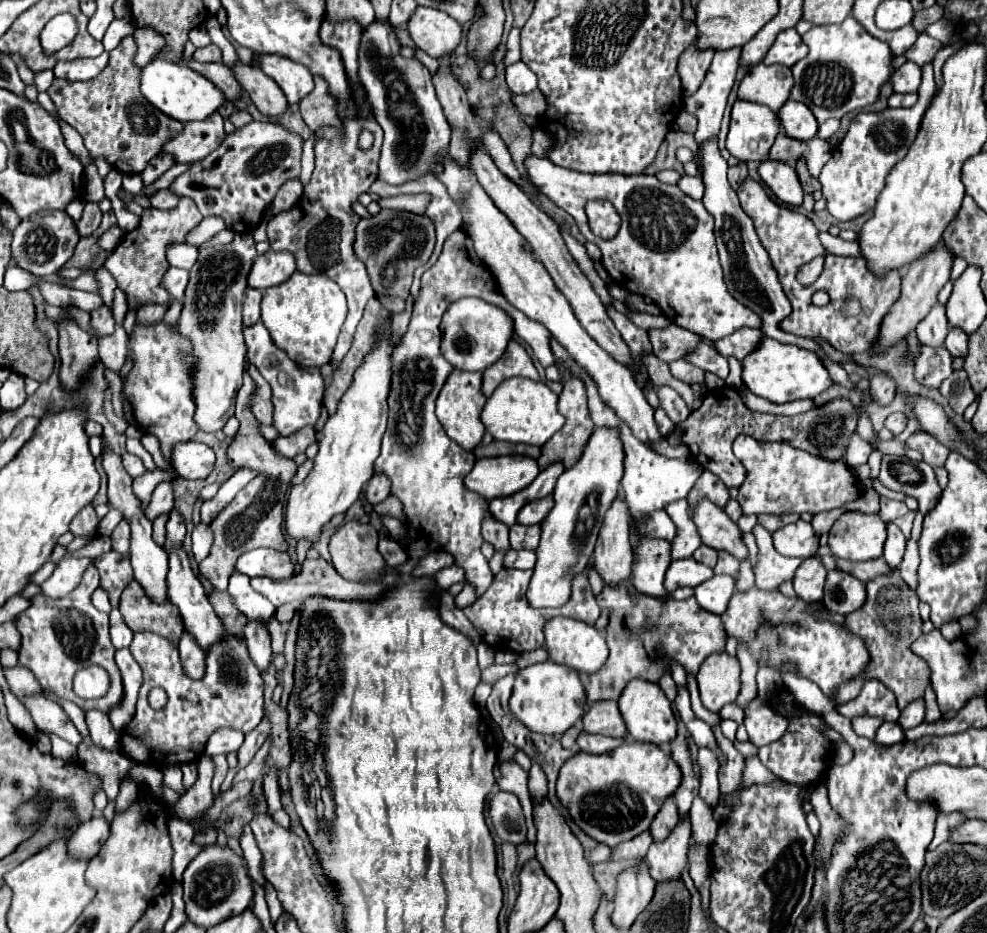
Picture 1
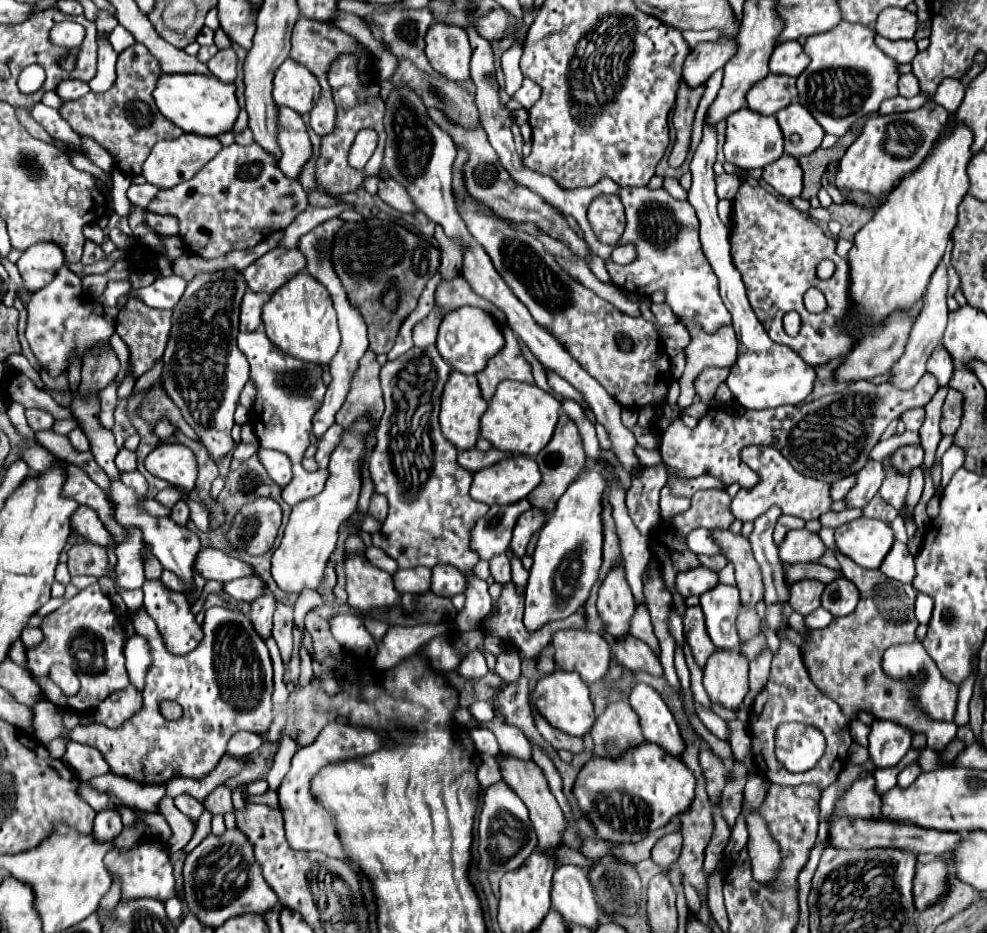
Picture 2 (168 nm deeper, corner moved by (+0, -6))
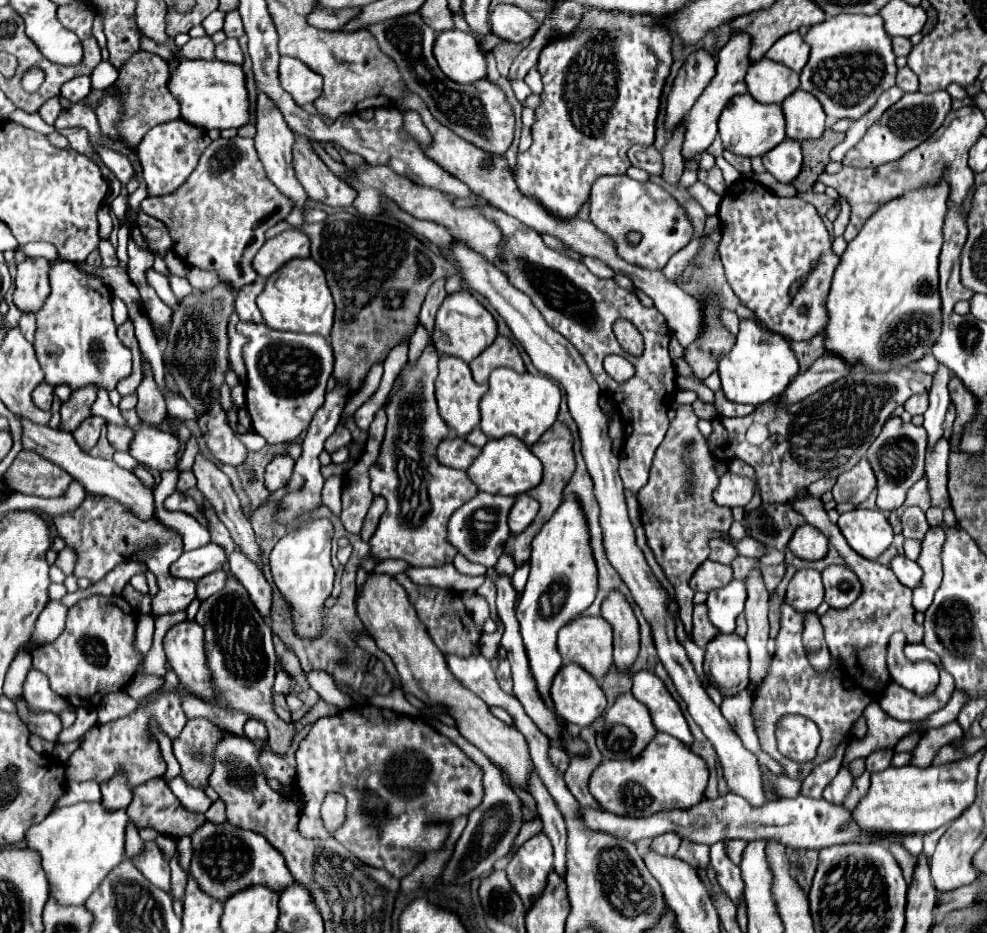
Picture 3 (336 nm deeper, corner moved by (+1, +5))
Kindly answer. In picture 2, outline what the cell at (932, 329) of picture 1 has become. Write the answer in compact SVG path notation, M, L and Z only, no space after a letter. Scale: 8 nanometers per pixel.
M935 348L933 356L927 362L927 372L933 374L939 382L939 386L947 386L949 378L953 374L953 360L949 356L949 352L945 352L945 348Z

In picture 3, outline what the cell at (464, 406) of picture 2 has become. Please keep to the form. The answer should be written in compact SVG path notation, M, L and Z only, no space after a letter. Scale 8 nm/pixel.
M440 355L440 373L436 379L436 399L438 399L438 407L442 411L440 413L442 419L454 429L454 433L458 437L466 437L480 423L478 403L486 391L488 391L488 385L478 385L472 379L470 367L464 361L460 361L458 357Z

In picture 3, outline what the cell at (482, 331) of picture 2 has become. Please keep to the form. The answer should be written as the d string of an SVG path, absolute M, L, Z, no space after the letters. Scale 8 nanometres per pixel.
M458 291L458 293L446 295L444 303L440 305L434 331L432 331L432 343L440 353L454 355L470 363L480 351L484 351L488 345L494 343L496 335L498 335L498 327L492 313L482 303L478 303L478 299L472 293Z

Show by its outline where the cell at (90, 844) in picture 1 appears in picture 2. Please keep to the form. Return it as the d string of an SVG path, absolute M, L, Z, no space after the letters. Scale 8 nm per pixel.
M107 806L105 810L97 812L95 828L93 828L97 840L115 840L121 834L121 830L123 830L123 822L117 806Z

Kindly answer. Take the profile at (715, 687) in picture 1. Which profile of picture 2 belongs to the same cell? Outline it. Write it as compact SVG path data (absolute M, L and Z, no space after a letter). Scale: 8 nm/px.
M715 650L703 668L703 686L711 702L737 708L749 690L749 660L739 650Z

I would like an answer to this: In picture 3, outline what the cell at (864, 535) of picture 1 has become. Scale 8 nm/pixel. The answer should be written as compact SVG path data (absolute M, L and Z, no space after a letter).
M856 507L850 513L842 513L838 527L848 545L866 559L878 559L890 547L894 537L892 525L878 509Z

